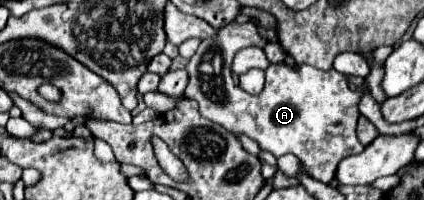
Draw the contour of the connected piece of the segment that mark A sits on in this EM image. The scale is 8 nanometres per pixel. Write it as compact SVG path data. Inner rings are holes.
M235 21L219 27L215 37L203 39L197 53L187 63L189 85L185 97L195 99L201 115L213 123L223 125L235 135L247 133L261 149L271 151L275 157L287 153L295 155L311 177L331 183L339 161L365 149L355 135L363 91L349 89L347 79L335 69L319 71L311 65L281 63L267 67L265 89L261 95L253 97L245 91L241 93L239 85L233 83L231 65L239 50L254 44L263 48L267 40L259 35L253 23L241 25Z

